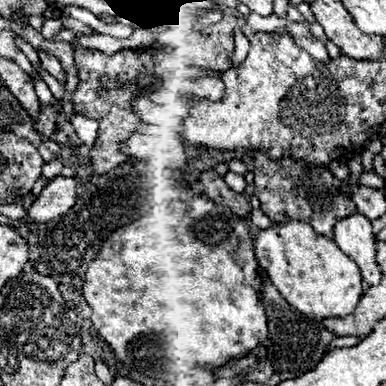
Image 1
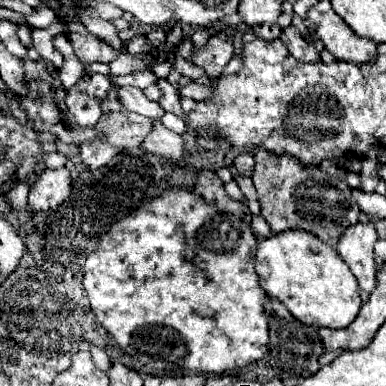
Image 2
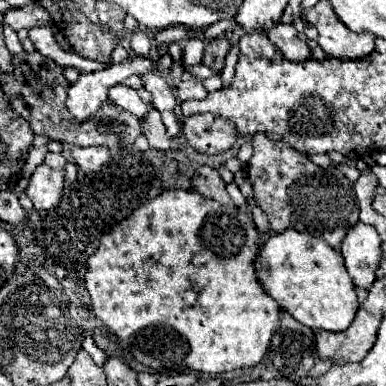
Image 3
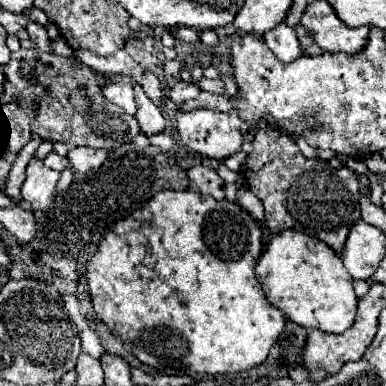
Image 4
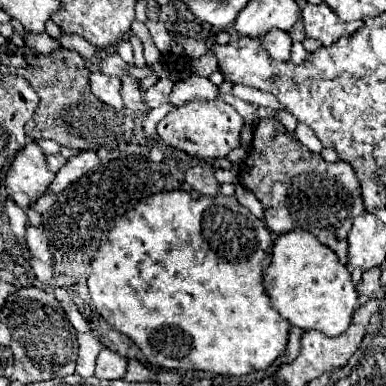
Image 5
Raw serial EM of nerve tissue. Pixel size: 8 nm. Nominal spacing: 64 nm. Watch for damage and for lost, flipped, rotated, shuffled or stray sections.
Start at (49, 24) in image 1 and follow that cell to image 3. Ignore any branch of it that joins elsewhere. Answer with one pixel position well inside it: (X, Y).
(32, 16)

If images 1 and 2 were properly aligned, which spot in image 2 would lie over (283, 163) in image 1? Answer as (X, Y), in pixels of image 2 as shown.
(283, 172)

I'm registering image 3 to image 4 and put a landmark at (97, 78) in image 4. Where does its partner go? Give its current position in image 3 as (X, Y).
(97, 78)

